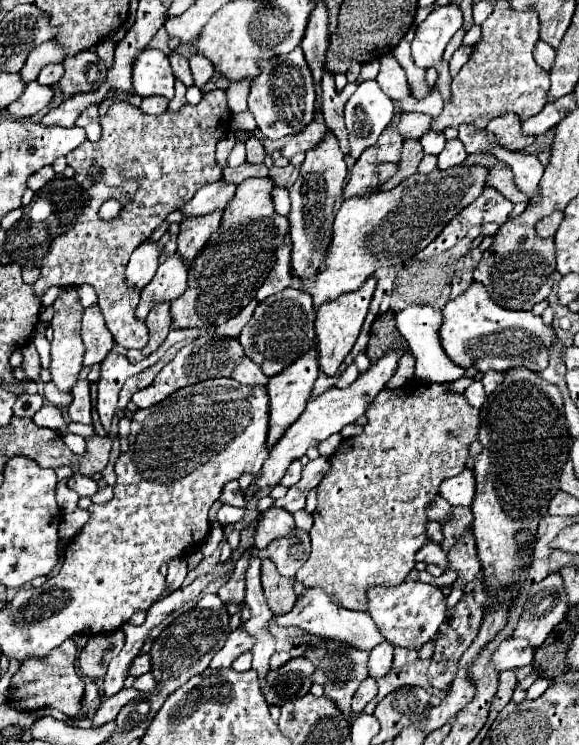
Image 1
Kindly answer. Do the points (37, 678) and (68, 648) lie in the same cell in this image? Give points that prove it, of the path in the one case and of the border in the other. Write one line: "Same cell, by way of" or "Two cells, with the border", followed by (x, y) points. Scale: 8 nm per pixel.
Same cell, by way of (59, 667)

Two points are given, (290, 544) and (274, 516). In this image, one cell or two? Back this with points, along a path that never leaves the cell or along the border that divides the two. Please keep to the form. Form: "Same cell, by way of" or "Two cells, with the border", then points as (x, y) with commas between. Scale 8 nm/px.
Two cells, with the border (258, 552), (266, 549), (271, 541), (279, 537), (285, 537), (296, 527)

